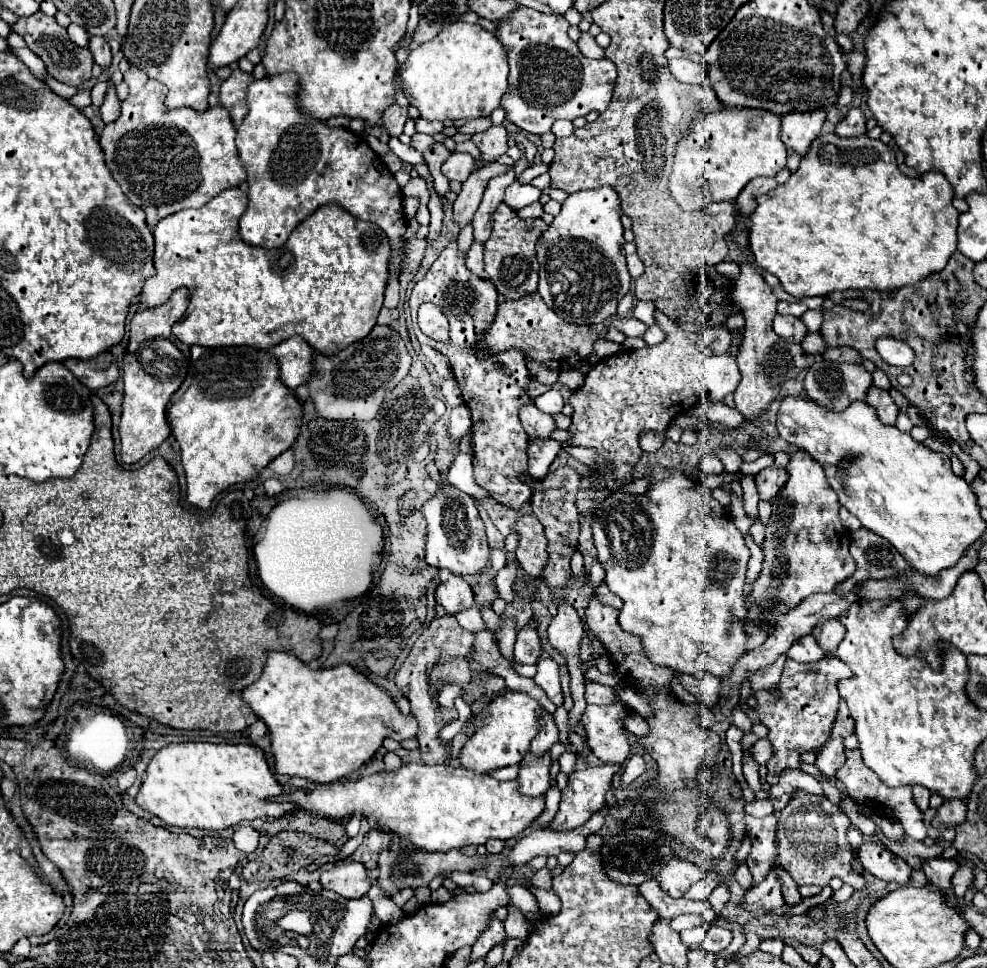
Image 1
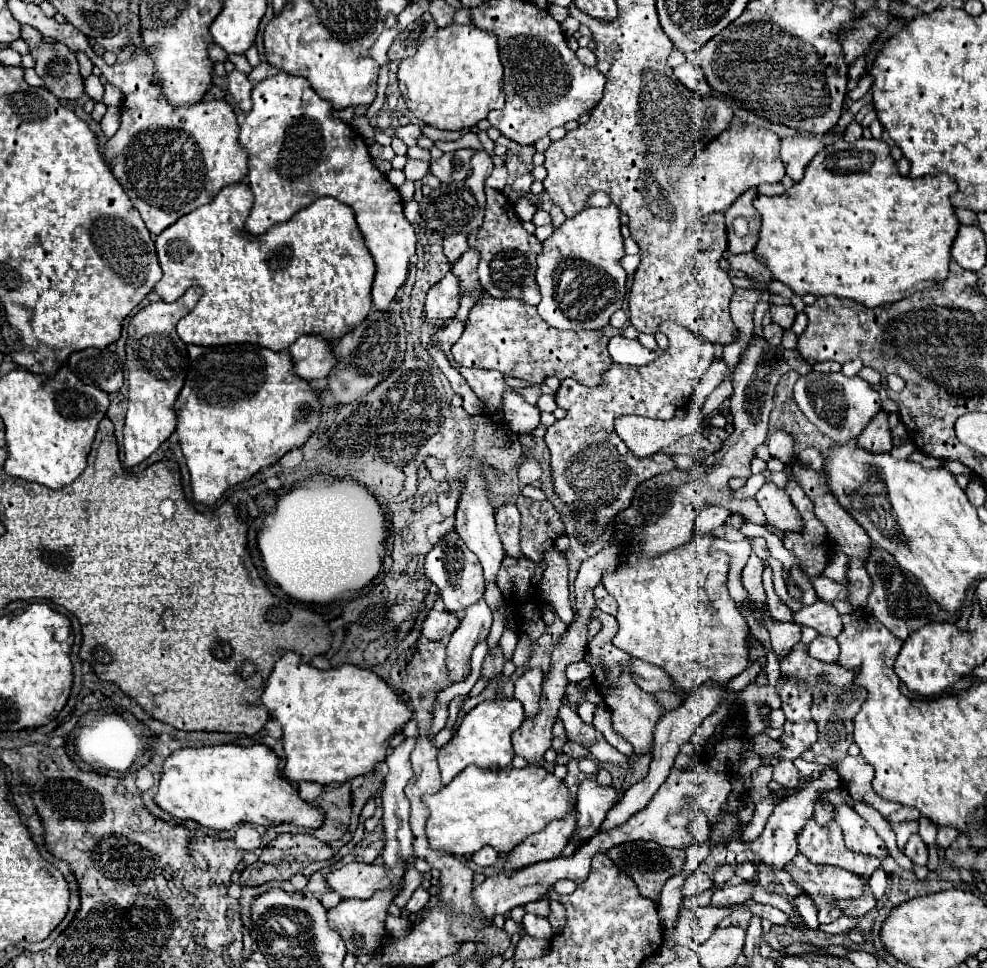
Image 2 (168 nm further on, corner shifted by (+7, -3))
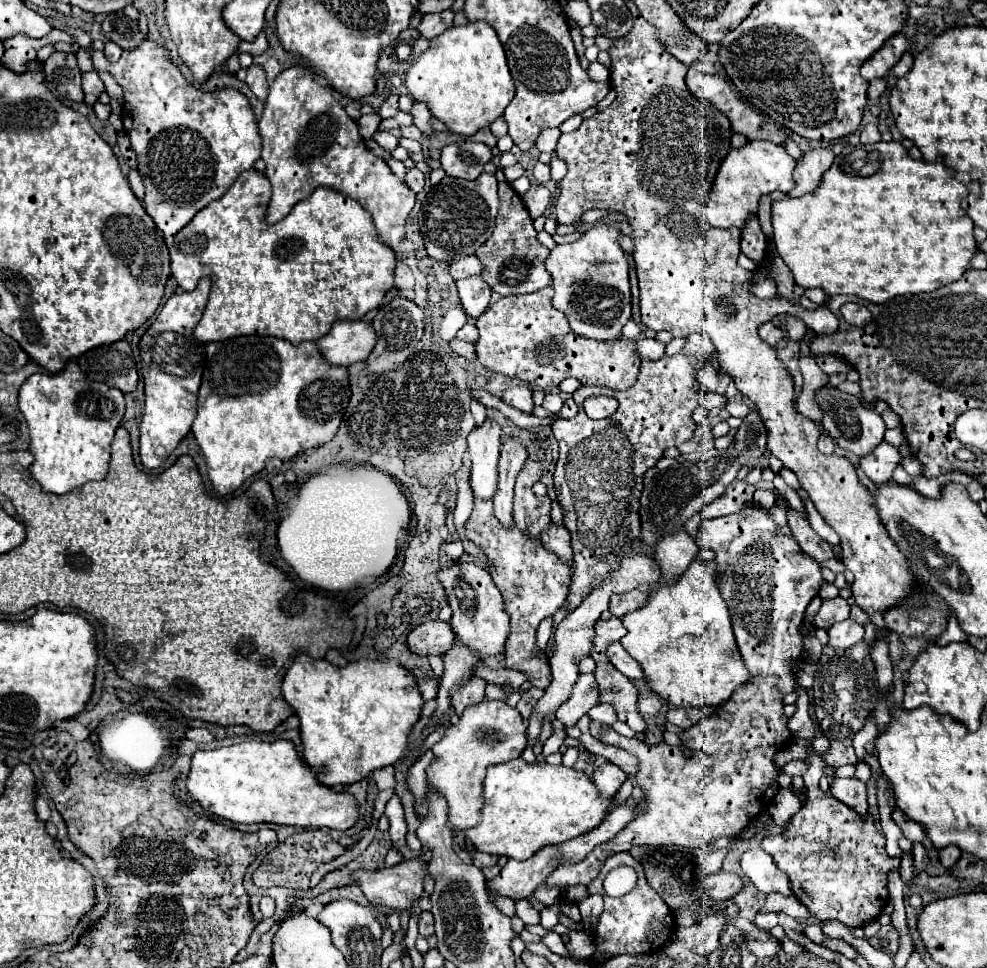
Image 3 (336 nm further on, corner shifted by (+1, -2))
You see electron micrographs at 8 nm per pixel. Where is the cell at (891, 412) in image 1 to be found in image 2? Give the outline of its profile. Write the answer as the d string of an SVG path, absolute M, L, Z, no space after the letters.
M880 410L870 424L862 430L858 436L862 442L862 448L874 450L874 452L890 452L892 450L892 438L890 438L890 426L888 426L888 412Z

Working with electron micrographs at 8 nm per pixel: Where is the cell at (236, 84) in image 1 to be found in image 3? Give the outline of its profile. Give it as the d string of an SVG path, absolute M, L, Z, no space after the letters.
M254 63L254 65L248 67L246 83L248 83L248 87L252 89L252 93L254 93L260 101L266 101L270 85L268 85L268 79L266 79L266 73L264 73L262 65L256 65L256 63Z

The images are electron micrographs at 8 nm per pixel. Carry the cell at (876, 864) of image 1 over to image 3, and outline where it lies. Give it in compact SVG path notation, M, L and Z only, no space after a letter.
M836 777L830 783L830 793L838 801L856 809L860 815L866 815L868 801L866 801L866 783L864 781L856 779L856 777L846 777L846 779Z

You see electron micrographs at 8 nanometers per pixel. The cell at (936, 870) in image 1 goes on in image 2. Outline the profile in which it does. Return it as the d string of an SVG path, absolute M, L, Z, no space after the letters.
M918 834L910 836L910 840L904 846L904 854L916 864L916 866L926 866L928 862L928 852L926 852L926 844L922 842L922 838Z

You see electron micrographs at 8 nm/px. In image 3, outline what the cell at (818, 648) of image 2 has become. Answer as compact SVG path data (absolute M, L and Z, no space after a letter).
M846 619L846 621L834 623L828 629L828 633L830 633L830 645L836 649L844 649L844 647L852 647L862 641L864 625L852 621L852 619Z

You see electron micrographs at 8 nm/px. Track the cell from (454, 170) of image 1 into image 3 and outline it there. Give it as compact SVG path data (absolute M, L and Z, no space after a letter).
M462 141L452 143L442 149L442 169L450 177L460 177L474 181L480 173L484 173L484 165L492 159L492 151L484 143Z

